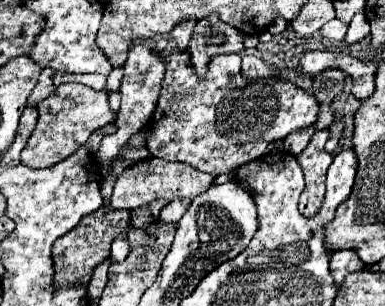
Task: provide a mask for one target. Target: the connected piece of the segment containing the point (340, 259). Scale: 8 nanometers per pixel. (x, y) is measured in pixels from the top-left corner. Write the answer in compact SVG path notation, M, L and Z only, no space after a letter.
M346 249L346 251L334 251L330 257L330 271L336 277L336 285L342 285L342 277L346 277L346 273L352 271L360 271L366 269L366 265L358 259L358 251L354 249Z

